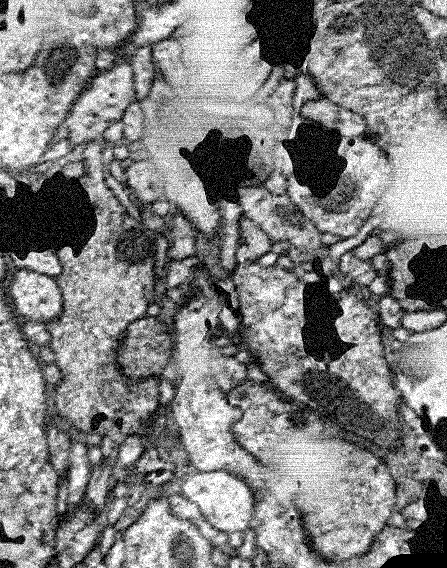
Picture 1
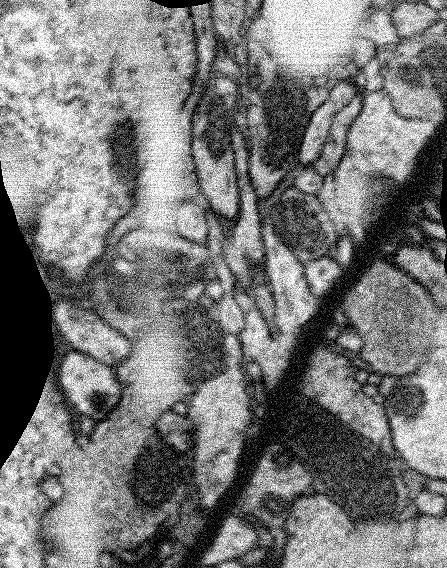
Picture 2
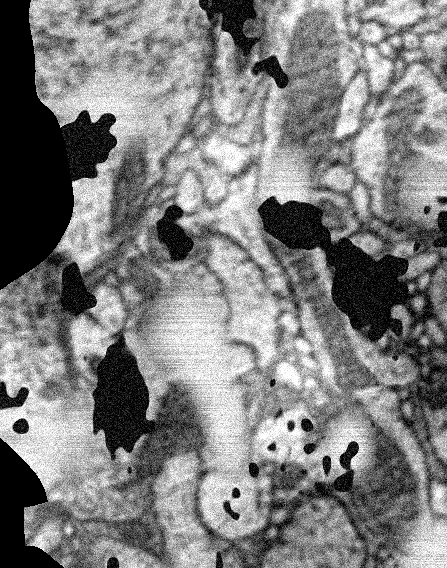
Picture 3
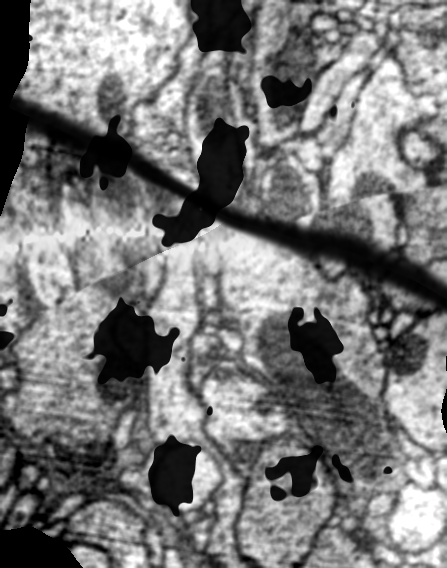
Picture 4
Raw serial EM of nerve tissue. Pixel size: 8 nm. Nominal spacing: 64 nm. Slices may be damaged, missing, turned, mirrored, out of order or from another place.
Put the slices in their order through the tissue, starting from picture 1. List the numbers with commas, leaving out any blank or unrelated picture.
1, 4, 2, 3

